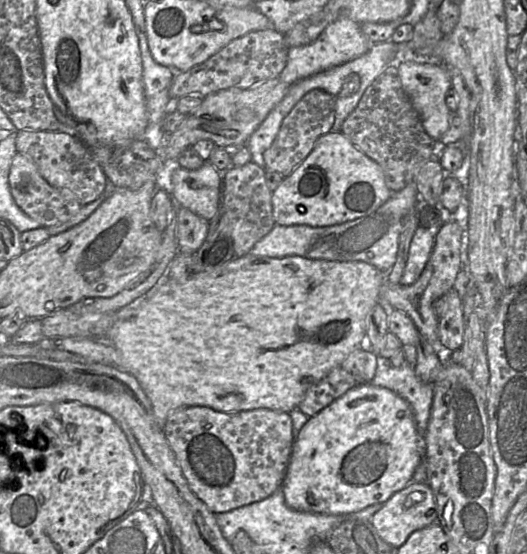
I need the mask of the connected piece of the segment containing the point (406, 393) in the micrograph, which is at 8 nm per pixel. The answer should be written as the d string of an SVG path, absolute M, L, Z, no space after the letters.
M406 361L399 367L377 367L370 383L404 398L412 408L419 436L424 436L433 402L433 384L423 382Z

